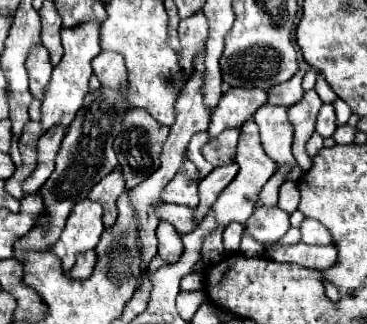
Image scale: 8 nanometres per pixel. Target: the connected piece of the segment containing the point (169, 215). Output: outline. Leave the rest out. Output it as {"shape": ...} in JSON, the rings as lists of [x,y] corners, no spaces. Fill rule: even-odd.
{"shape":[[[160,203],[160,207],[156,207],[156,217],[160,221],[168,221],[170,225],[176,227],[176,231],[180,231],[180,235],[190,233],[196,223],[194,223],[194,209],[188,207],[180,207],[180,205],[170,205],[170,203]]]}

